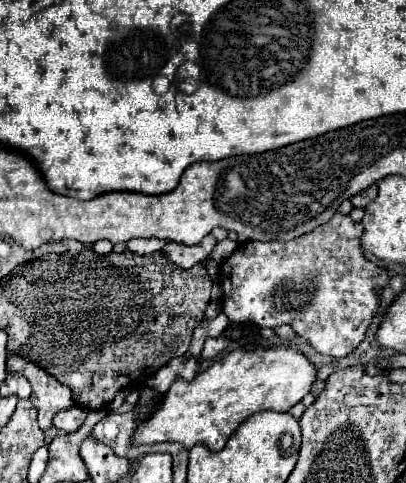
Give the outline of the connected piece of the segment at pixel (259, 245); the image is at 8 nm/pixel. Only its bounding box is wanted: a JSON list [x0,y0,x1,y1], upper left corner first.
[220,214,390,356]

